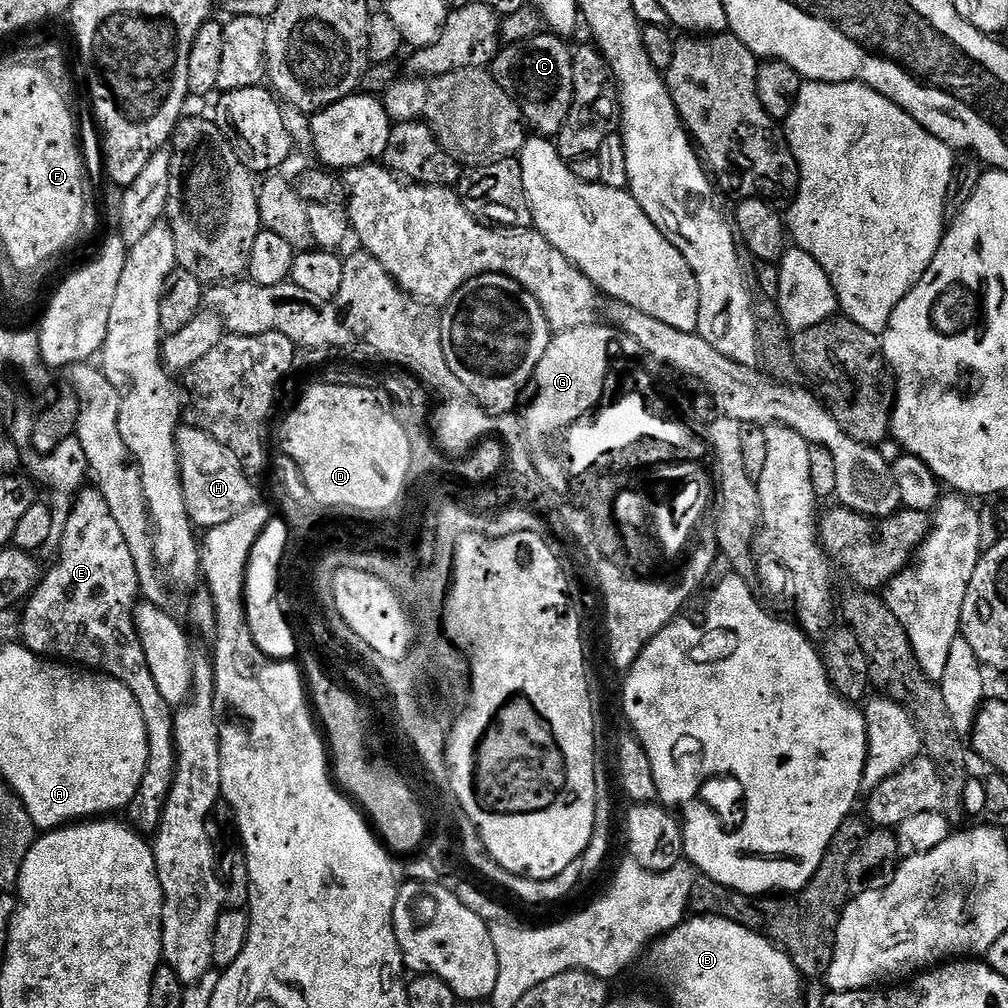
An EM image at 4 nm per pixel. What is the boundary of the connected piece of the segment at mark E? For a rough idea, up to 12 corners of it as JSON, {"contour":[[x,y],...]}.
{"contour":[[100,489],[23,605],[34,655],[134,694],[148,765],[126,816],[155,834],[176,777],[173,705],[138,638],[130,546]]}

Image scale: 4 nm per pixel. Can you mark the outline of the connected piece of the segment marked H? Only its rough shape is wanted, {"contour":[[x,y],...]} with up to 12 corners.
{"contour":[[195,426],[176,436],[197,529],[257,503],[253,477]]}

